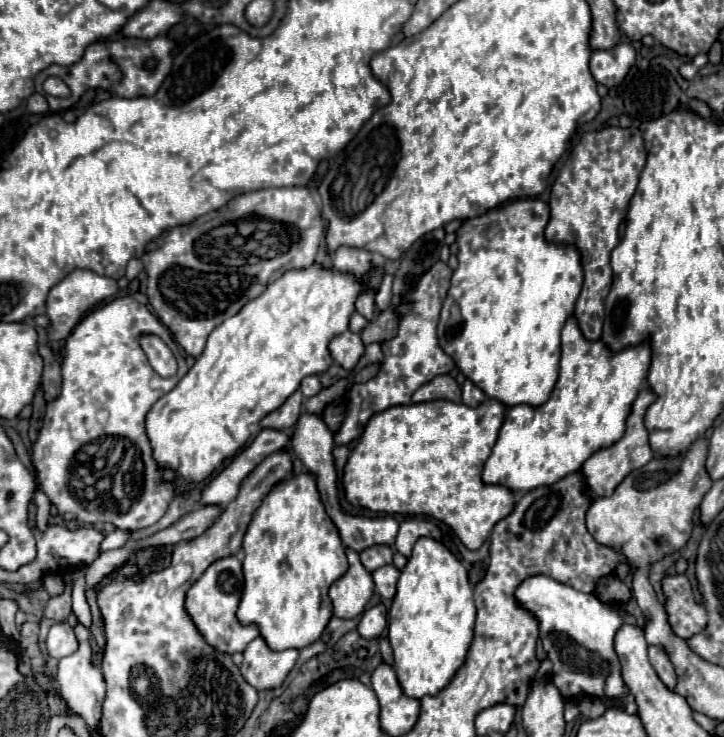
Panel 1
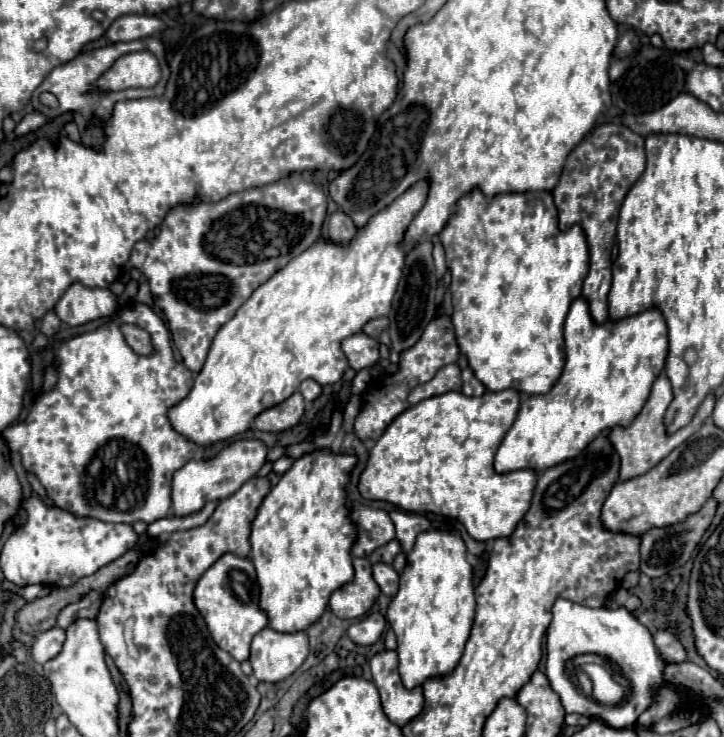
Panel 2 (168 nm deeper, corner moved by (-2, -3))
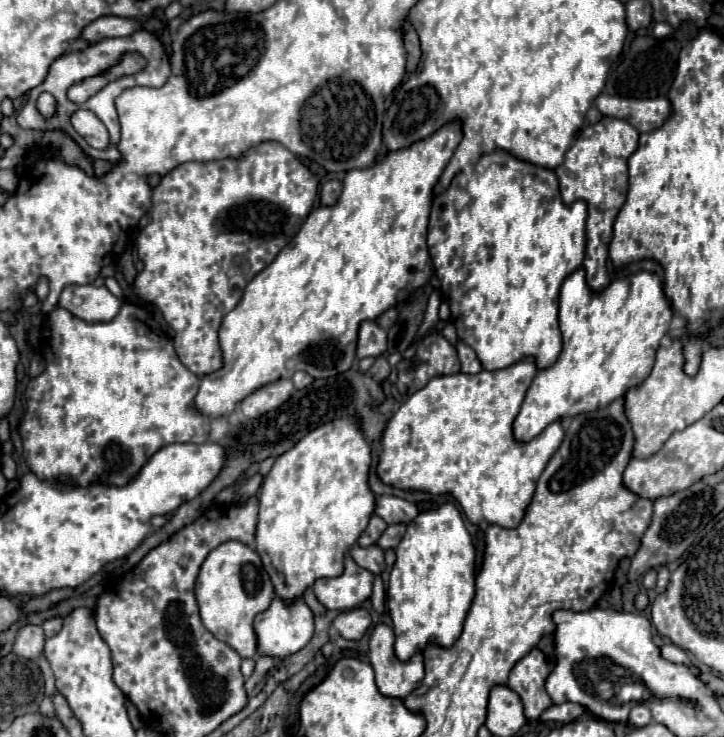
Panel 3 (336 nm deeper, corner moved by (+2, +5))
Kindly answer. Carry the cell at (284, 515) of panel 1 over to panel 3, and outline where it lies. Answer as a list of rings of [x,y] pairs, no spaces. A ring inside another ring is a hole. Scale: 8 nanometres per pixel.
[[[347,415],[325,425],[319,425],[287,453],[275,459],[269,475],[259,491],[259,523],[257,523],[257,553],[269,573],[275,593],[293,601],[319,577],[339,577],[343,573],[343,557],[365,531],[373,509],[375,495],[369,487],[371,445],[361,433],[361,419]]]

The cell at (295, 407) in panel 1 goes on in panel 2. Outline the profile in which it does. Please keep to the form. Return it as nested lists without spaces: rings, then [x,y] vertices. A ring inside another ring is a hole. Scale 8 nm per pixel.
[[[295,391],[289,399],[285,399],[283,403],[265,409],[257,419],[255,419],[255,427],[259,431],[271,431],[271,433],[281,433],[285,429],[295,427],[301,417],[305,413],[305,403],[299,391]]]

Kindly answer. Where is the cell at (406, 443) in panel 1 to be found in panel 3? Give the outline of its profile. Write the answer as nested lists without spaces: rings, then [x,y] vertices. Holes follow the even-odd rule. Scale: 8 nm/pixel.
[[[527,357],[499,371],[479,371],[475,375],[455,373],[433,377],[423,389],[411,395],[389,419],[383,433],[383,453],[377,475],[383,483],[399,489],[417,489],[431,495],[451,495],[465,511],[471,523],[487,521],[499,527],[513,529],[521,523],[527,505],[535,493],[539,475],[547,461],[559,449],[565,431],[563,421],[553,421],[529,443],[519,443],[513,437],[513,421],[521,409],[523,397],[537,373],[535,357]]]

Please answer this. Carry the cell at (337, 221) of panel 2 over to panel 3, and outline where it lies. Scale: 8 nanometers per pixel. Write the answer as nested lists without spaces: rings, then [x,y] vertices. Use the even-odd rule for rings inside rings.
[[[329,179],[329,181],[325,181],[323,185],[321,185],[321,203],[323,205],[333,205],[337,199],[339,199],[339,195],[341,195],[341,181],[339,179]]]

